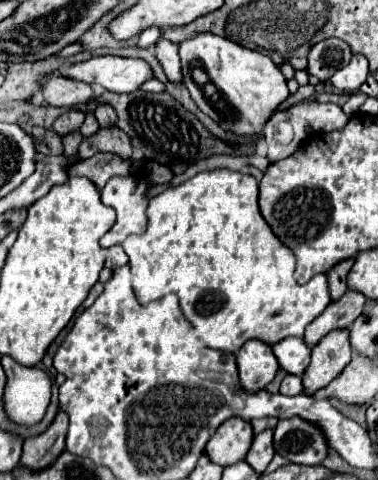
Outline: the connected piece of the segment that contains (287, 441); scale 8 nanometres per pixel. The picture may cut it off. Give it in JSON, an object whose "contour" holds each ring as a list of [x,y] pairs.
{"contour":[[[305,418],[279,420],[273,434],[275,450],[295,464],[321,464],[329,454],[323,430]]]}

